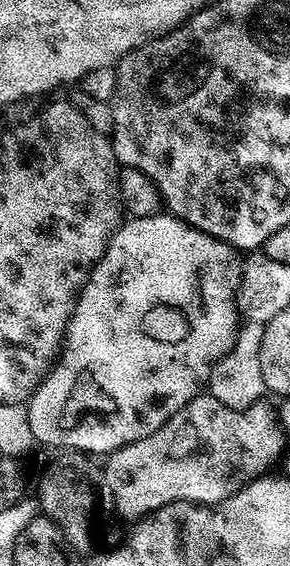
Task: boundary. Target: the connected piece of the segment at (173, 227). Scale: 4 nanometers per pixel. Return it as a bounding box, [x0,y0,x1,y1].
[25,214,242,454]

